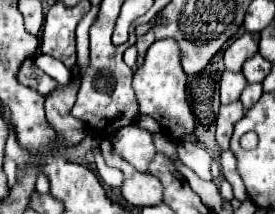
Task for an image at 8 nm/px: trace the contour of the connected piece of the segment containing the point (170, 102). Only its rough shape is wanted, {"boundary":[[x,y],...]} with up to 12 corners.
{"boundary":[[173,39],[155,41],[137,67],[141,115],[185,139],[195,119]]}

